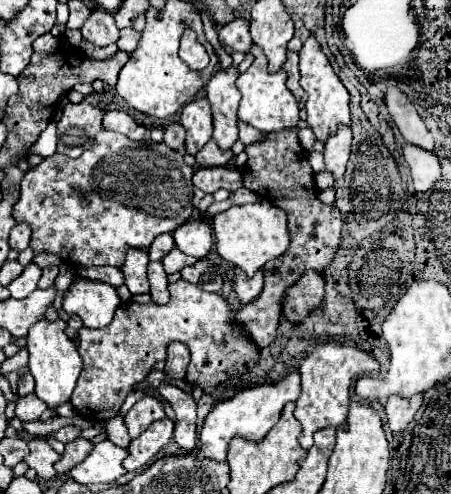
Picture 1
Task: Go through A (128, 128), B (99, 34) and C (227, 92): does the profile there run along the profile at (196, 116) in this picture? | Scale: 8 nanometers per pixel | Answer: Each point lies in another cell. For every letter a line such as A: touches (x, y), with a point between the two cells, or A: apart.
A: apart
B: apart
C: touches (211, 114)

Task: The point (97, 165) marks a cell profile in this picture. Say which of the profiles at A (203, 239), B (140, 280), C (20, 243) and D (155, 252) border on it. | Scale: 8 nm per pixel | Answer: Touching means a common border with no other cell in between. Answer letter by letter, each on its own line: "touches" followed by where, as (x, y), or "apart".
A: touches (181, 224)
B: touches (128, 250)
C: touches (30, 229)
D: touches (158, 236)

